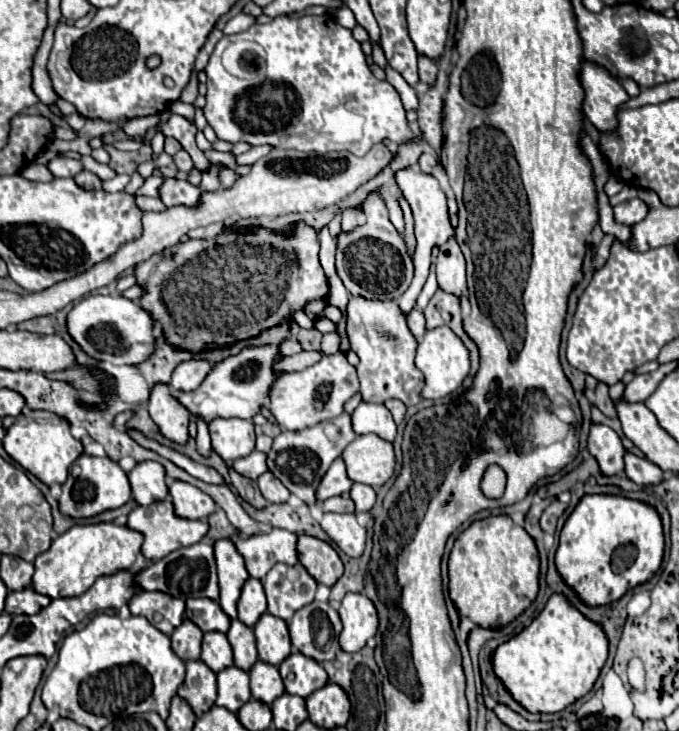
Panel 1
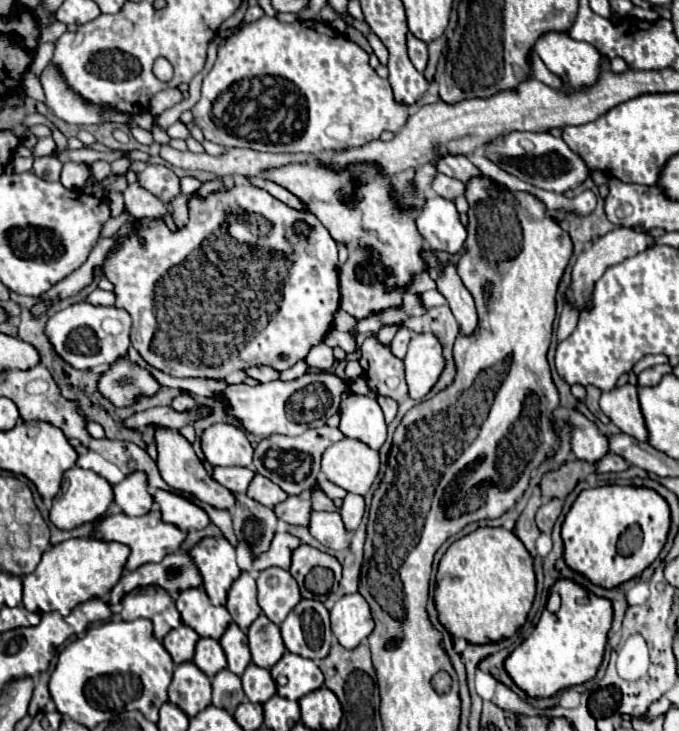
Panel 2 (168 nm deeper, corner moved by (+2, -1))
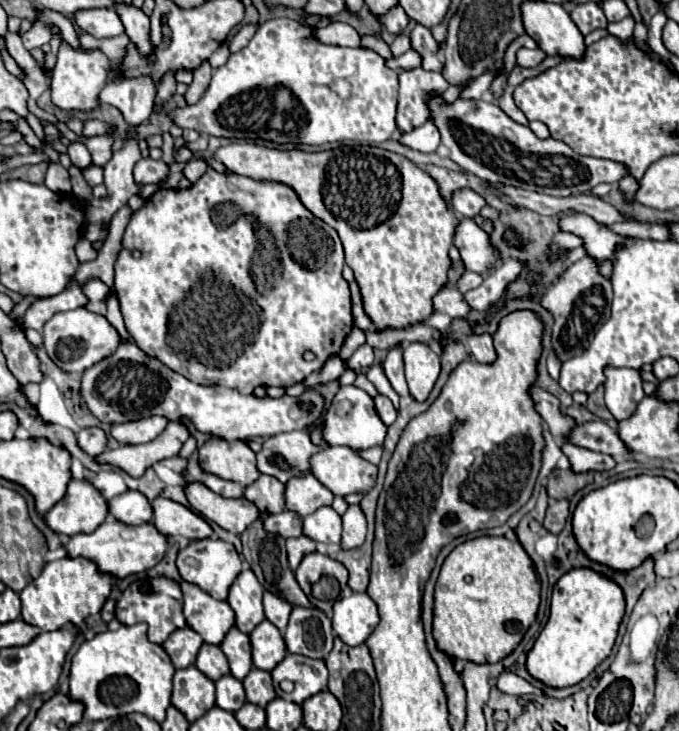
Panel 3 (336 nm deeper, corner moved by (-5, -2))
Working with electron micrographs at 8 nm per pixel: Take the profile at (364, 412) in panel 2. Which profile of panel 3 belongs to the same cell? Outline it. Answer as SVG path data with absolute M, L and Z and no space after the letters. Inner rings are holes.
M355 385L341 387L339 393L335 395L333 403L331 403L331 409L327 409L323 439L327 443L331 443L331 445L347 445L347 447L351 447L351 449L357 451L357 449L369 449L369 447L375 447L375 445L383 445L385 435L387 435L387 427L381 421L377 409L375 409L373 397L369 397L363 389L359 389ZM341 401L349 401L351 403L351 409L345 415L337 413Z

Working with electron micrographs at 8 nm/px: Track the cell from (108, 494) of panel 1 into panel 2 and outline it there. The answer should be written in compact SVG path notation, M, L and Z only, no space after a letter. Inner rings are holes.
M74 466L64 472L62 488L56 494L52 508L50 508L50 520L60 530L72 530L72 528L82 526L86 522L98 520L112 502L114 502L114 494L112 494L112 486L108 480L104 480L102 476L98 476L92 470L84 470L84 468Z

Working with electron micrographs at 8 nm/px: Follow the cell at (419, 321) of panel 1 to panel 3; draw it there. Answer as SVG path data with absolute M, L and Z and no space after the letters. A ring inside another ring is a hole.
M395 345L389 349L389 353L383 361L383 369L385 369L385 375L387 375L389 383L393 385L393 389L399 395L409 395L405 371L403 371L403 349L401 349L401 345Z

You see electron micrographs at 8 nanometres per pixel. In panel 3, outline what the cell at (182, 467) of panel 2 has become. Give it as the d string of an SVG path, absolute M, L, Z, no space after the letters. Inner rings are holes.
M199 481L185 483L185 495L197 513L233 533L241 533L259 517L259 509L255 509L255 505L245 497L227 499L219 493L213 493Z

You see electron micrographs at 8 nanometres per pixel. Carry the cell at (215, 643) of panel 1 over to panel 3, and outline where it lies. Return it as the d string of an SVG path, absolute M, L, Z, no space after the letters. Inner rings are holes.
M205 643L201 649L199 649L199 655L197 655L197 669L203 671L211 681L217 681L219 677L227 675L229 673L229 661L225 657L225 653L221 651L219 645L209 645Z

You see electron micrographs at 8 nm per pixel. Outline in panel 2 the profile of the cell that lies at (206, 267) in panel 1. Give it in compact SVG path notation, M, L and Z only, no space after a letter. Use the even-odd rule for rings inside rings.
M248 184L234 186L228 192L210 192L206 198L192 194L188 208L190 220L184 228L170 230L158 218L128 218L114 234L116 244L102 270L114 284L114 306L124 308L132 316L132 346L150 366L176 378L226 380L228 374L250 366L270 366L282 372L304 360L310 348L320 344L332 330L332 320L340 306L338 248L330 232L310 212L290 208ZM138 236L144 240L144 246L138 242ZM228 236L244 240L244 244L234 244ZM280 354L288 358L280 360Z

